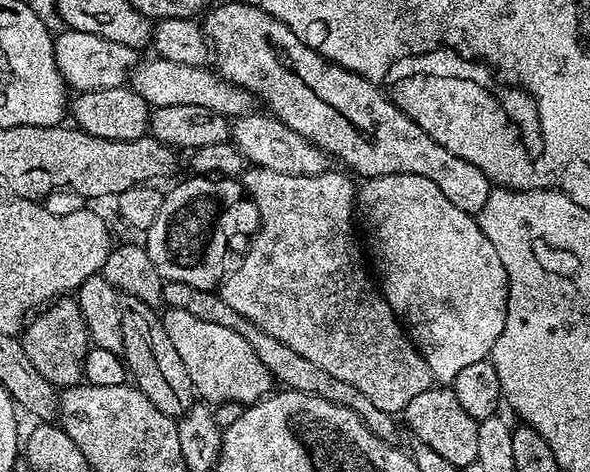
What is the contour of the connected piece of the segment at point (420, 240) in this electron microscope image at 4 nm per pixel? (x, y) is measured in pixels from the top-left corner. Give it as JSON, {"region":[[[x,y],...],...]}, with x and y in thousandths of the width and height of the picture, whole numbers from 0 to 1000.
{"region":[[[703,369],[634,373],[610,392],[605,432],[610,464],[612,458],[619,464],[619,483],[625,489],[622,534],[647,627],[724,767],[736,807],[747,818],[766,816],[778,784],[798,775],[798,767],[829,763],[839,716],[853,708],[863,629],[863,591],[853,553],[839,521],[825,513],[825,496],[812,487],[807,464],[758,428],[751,403],[744,403],[731,377]]]}

